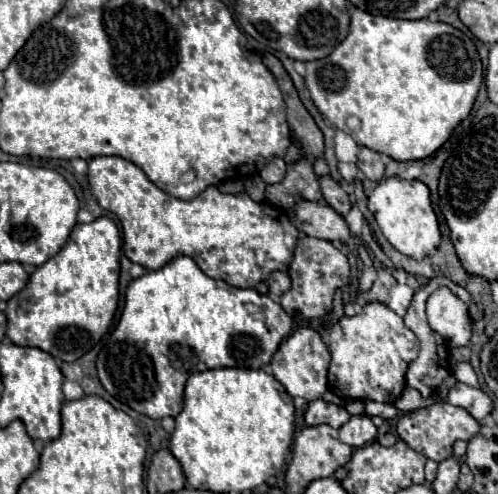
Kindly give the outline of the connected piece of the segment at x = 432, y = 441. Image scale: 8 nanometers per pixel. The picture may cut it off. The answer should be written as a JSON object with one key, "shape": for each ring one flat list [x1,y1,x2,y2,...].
{"shape":[[439,401,431,407,425,407,425,409,419,409,419,411,411,411,407,415,403,415,397,423,397,433,399,437,415,451,423,453,425,457,441,463,443,459,451,457,451,449,453,449,453,443,457,439,463,439,463,441,469,441,471,435,475,435,475,431,479,431,479,423,477,419,473,419,467,411,463,411,461,407,453,407,449,405,447,401]]}

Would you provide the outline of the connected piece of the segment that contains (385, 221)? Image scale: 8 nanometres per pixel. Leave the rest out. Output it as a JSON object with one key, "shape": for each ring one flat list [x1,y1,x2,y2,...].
{"shape":[[387,177,379,181,379,185,369,195,369,211,375,215,387,241,397,251,417,261,427,257,429,251,433,251,441,241,439,221,429,199,429,187,423,181,407,181,401,177]]}

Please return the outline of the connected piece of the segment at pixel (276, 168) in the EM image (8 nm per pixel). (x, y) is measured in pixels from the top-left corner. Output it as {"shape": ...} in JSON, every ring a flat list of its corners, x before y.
{"shape":[[271,159,271,163,267,163,267,167,263,167,259,175,261,175,263,183,271,185,271,183,279,183,279,181,283,181,283,177,285,177,285,169,287,169,287,165,285,165,283,159]]}

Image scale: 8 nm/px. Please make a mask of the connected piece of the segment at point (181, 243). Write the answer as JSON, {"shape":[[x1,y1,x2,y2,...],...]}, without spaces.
{"shape":[[93,157,89,161,87,171,89,187,97,197,99,205,117,215,123,229,123,253,133,261,143,265,145,269,159,269,175,255,187,255,195,259,201,271,213,279,223,279,233,287,255,287,259,281,265,281,271,271,287,271,293,251,299,239,299,231,291,225,289,217,281,213,271,203,257,203,247,193,221,193,217,187,207,187,195,199,183,201,167,195,155,183,147,179,147,175,131,161,123,157]]}

